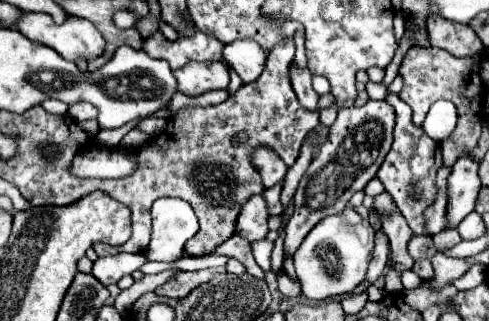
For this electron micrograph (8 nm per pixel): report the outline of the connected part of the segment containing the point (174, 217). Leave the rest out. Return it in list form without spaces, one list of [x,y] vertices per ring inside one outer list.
[[[163,197],[153,203],[151,216],[151,244],[145,256],[157,262],[177,262],[185,256],[185,242],[199,232],[193,208],[185,200]]]

